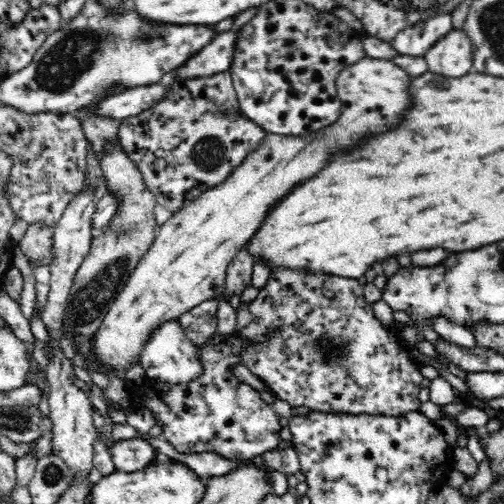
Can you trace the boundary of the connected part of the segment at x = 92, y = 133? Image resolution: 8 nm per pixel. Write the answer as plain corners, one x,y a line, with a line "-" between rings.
114,88
112,94
109,94
109,90
108,92
104,92
104,94
98,94
98,96
94,98
94,102
90,102
90,104
86,104
86,106
80,106
80,108
76,108
76,111
73,112
73,114
80,120
84,137
86,137
86,140
88,141
89,147
94,149
94,157
98,159
98,167
100,167
99,162
103,159
103,156
112,147
117,147
117,144
119,143
119,130
123,120
110,119
106,116
101,116
101,114
97,114
95,110
106,97
114,95
122,90
124,90
124,88
120,88
120,90

